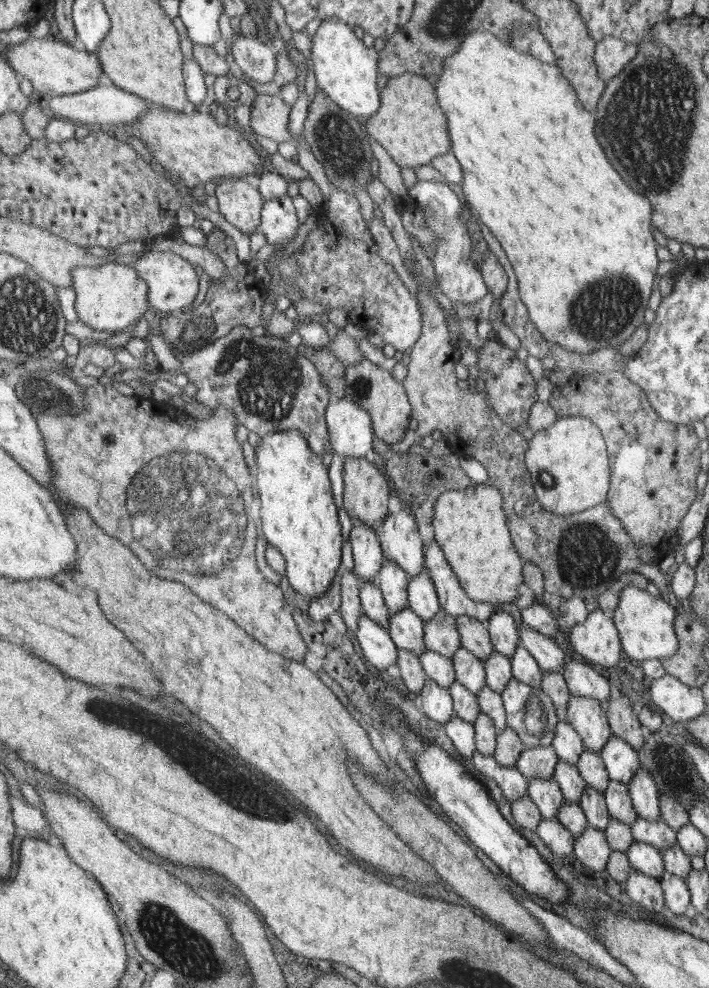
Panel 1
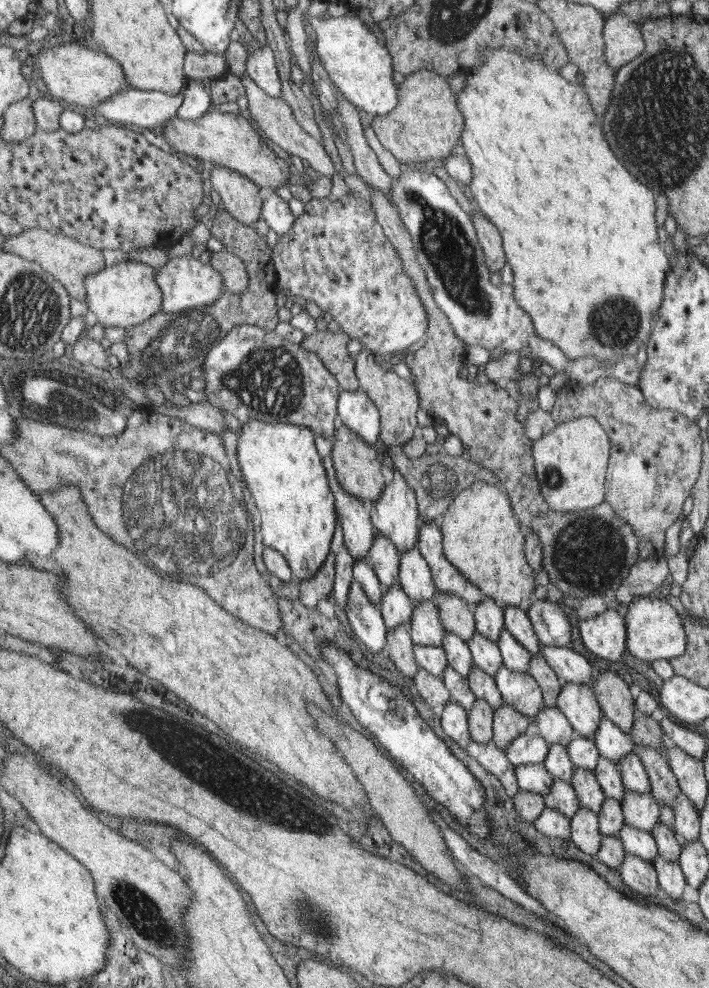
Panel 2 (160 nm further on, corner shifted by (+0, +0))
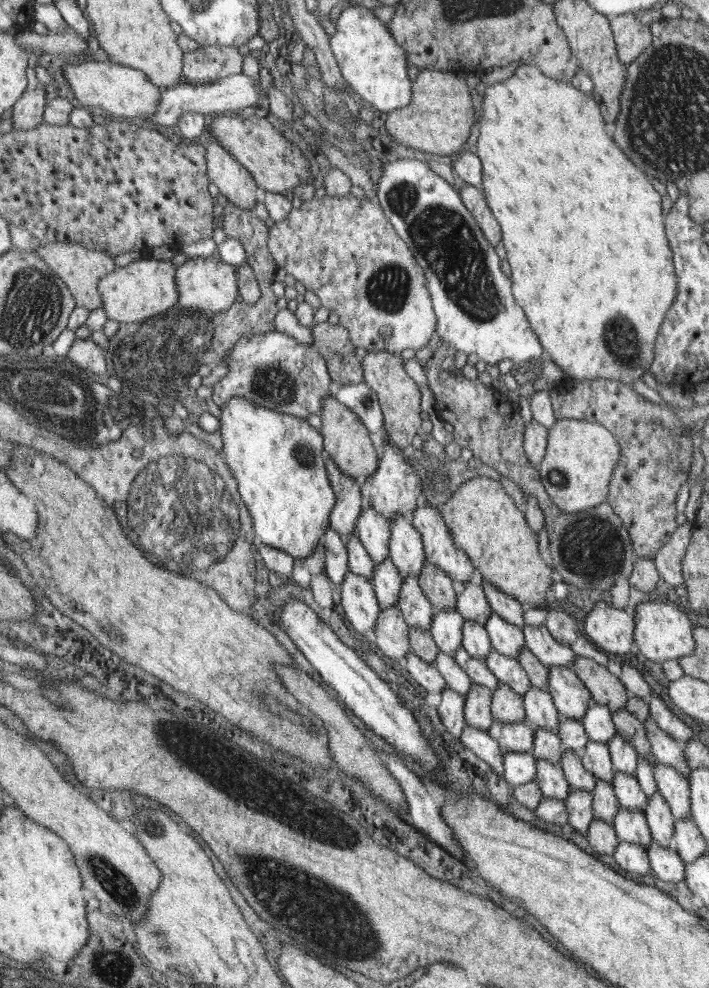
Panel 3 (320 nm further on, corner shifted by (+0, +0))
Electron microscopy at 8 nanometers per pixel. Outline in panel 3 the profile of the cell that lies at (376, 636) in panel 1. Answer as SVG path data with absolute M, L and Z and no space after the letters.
M348 571L341 583L340 602L352 626L360 634L374 629L381 608L371 581L365 576Z

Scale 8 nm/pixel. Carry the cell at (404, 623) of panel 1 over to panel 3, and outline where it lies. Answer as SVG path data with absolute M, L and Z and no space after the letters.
M389 557L379 565L375 565L370 581L381 610L390 605L397 605L403 578Z

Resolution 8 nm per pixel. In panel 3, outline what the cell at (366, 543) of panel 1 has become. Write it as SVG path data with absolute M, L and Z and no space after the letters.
M330 458L327 460L327 469L331 477L331 487L336 496L339 496L331 510L330 527L347 541L356 532L356 522L363 510L363 496L360 496L360 486L356 484L354 477L342 472Z

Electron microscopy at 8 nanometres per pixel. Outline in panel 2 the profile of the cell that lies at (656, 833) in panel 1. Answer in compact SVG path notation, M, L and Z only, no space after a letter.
M625 790L620 802L625 822L634 828L652 832L660 823L660 808L650 792L642 794L636 791Z

